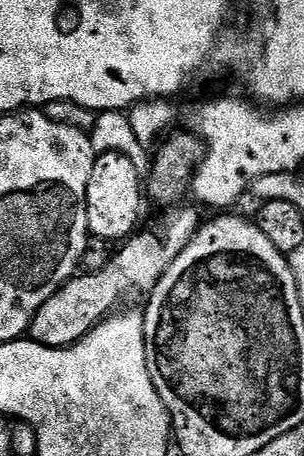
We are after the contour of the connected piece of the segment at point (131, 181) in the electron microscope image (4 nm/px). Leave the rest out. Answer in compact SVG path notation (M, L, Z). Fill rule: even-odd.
M101 153L94 163L94 171L90 171L90 187L86 187L86 223L89 234L98 239L106 239L113 243L123 242L137 232L136 224L140 221L140 189L142 193L142 175L126 155L117 153Z

